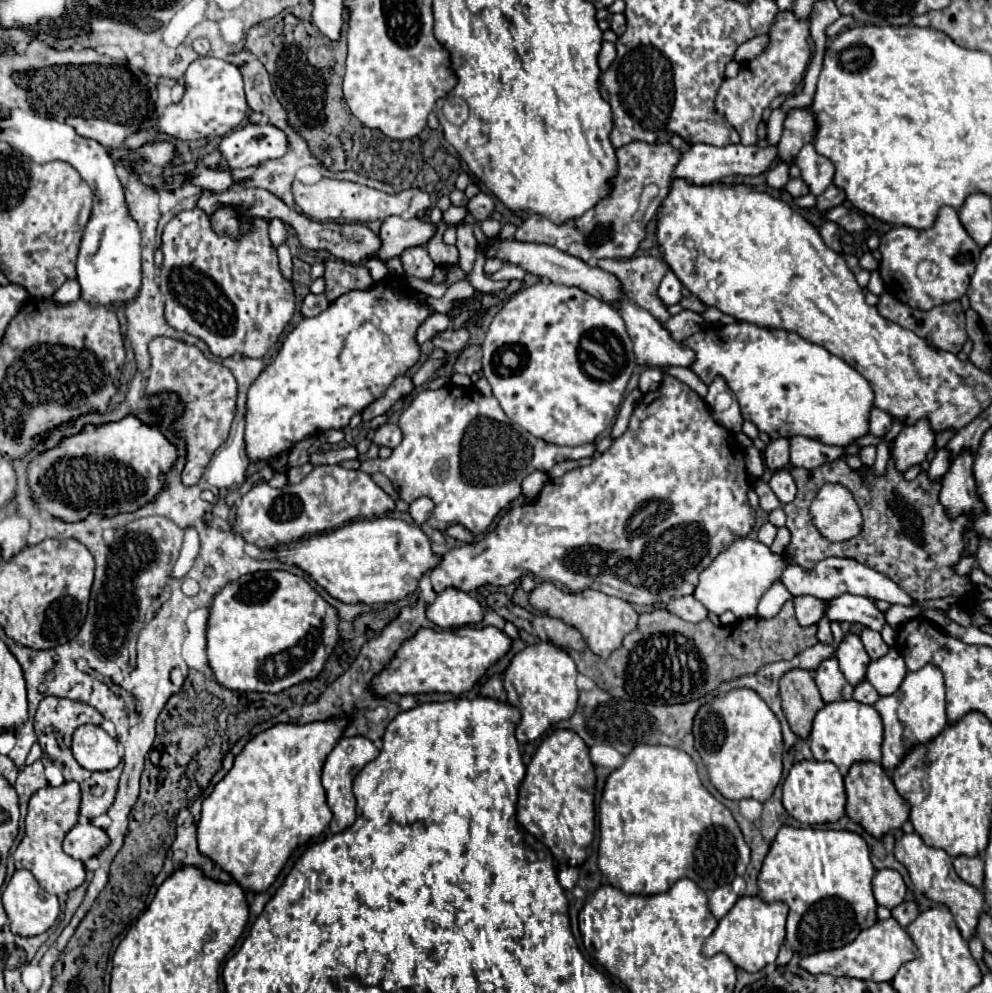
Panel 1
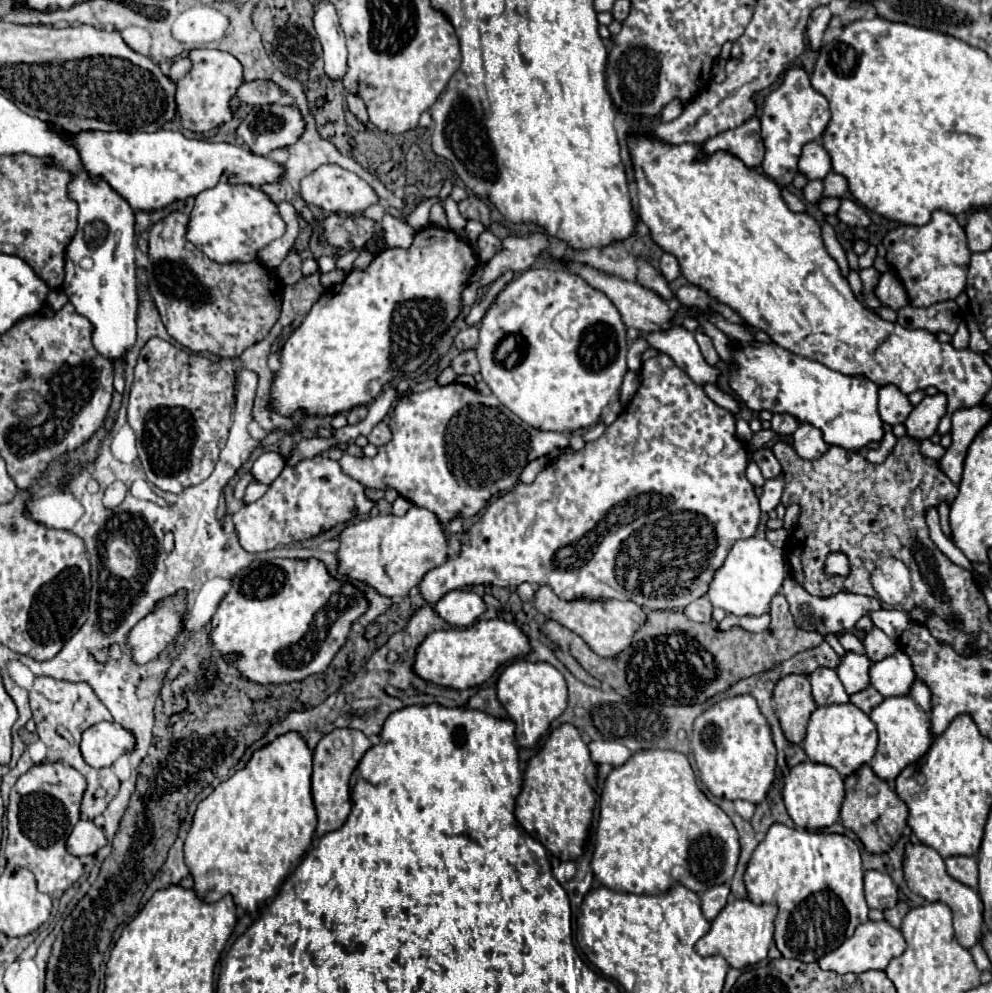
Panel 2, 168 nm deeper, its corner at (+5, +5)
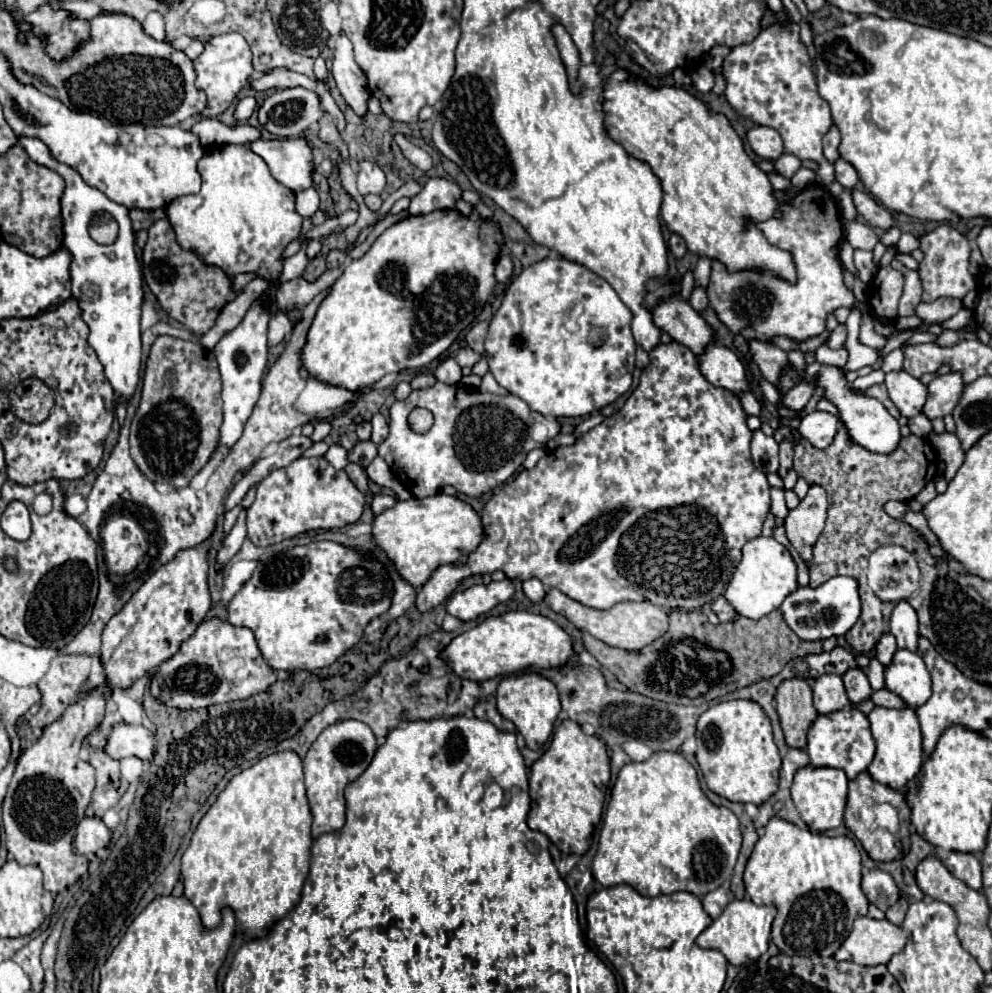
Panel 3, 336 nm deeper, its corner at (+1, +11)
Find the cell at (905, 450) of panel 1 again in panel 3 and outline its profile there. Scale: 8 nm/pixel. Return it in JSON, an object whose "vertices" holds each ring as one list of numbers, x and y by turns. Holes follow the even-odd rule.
{"vertices":[[948,372,944,376,936,376,930,384,928,384,928,400,922,408,922,414,930,420,934,418,944,418,948,414,952,414,954,406,960,400,960,394,964,390,964,382,962,382,962,374,958,372]]}

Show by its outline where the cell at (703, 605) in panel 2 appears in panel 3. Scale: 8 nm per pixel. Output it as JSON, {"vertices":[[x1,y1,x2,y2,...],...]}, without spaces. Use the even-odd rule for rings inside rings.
{"vertices":[[718,596,714,602,710,602,708,604,708,610,712,610,722,622,728,622,728,620,732,620,734,618,734,608,726,602,726,598,724,596]]}

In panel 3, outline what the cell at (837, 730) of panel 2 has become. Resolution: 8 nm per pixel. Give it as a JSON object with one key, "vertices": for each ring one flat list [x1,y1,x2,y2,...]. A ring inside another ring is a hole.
{"vertices":[[858,706,836,710,834,714,818,714,808,732,806,752,814,766,830,766,846,772,848,780,854,780,860,772,864,772,876,752,874,736,870,732,870,722,866,714]]}

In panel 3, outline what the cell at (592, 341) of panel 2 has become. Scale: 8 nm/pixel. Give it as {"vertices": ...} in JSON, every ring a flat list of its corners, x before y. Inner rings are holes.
{"vertices":[[544,258,544,260,524,268,520,272,520,276,508,286,504,302,500,304,498,312,494,314,494,318,490,322,490,328,488,328,488,334,486,334,486,344,484,344,484,348,486,348,484,356,488,360,490,372,496,378,496,382,502,388,506,388,510,394,522,398,530,406,530,410,540,412,542,416,552,416,552,418,582,418,582,416,588,416,592,410,600,410,608,404,612,404,618,396,622,396,630,388,632,372,634,372,634,352,636,352,630,322,632,322,630,310,626,308,626,304,618,298,616,290,604,278,600,278,598,274,588,270,586,266,570,262,566,258]]}

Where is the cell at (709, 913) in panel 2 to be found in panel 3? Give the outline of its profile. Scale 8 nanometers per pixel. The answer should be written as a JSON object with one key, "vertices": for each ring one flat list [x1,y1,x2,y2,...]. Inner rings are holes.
{"vertices":[[720,886,718,890,712,890,710,894,702,896,702,906,710,914,710,918,718,918,730,900,734,900,734,894,730,892,730,888]]}

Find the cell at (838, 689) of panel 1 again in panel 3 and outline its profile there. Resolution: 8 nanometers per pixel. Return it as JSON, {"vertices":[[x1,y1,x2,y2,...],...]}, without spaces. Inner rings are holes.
{"vertices":[[824,674,814,680,814,706,820,714,830,714,850,706,844,682,838,674]]}

